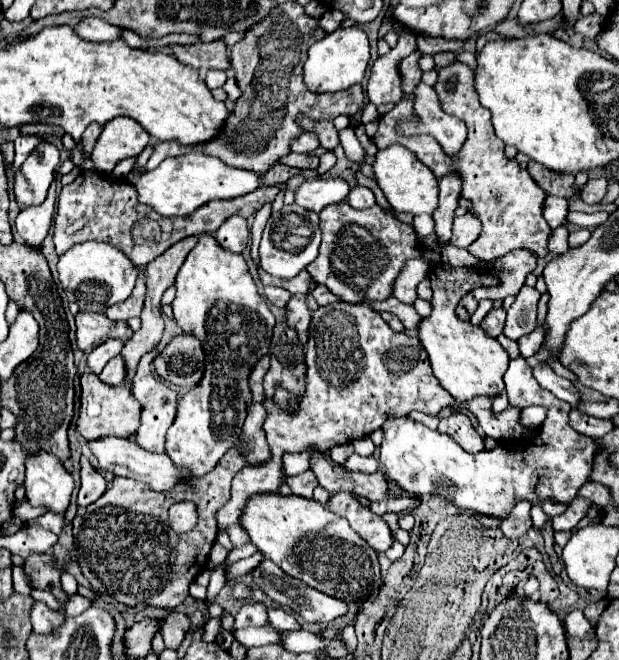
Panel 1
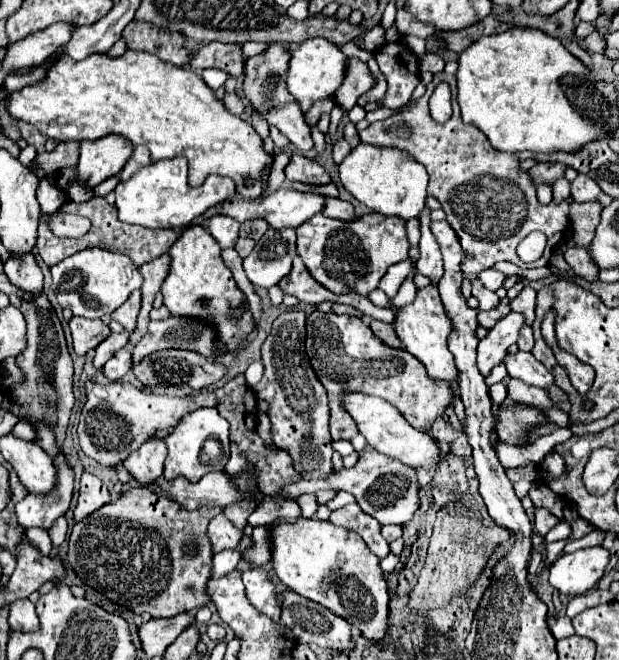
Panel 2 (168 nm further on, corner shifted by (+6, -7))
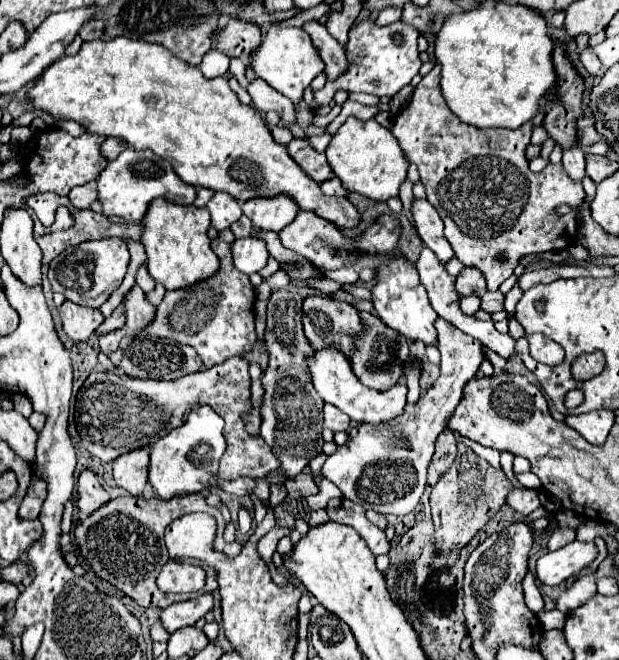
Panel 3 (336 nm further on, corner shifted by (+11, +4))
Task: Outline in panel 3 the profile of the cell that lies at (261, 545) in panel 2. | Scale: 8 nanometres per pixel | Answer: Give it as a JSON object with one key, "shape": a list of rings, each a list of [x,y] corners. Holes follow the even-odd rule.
{"shape":[[[273,486],[273,488],[271,488],[271,494],[269,494],[269,500],[267,500],[269,508],[275,510],[275,508],[285,500],[285,496],[287,496],[285,486]]]}

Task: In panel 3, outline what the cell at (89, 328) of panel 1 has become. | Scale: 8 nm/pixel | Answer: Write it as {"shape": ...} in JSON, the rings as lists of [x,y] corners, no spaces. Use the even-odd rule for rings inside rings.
{"shape":[[[69,300],[63,302],[63,306],[59,308],[59,314],[63,320],[63,330],[75,342],[85,342],[97,330],[97,326],[105,320],[101,310],[85,308]]]}

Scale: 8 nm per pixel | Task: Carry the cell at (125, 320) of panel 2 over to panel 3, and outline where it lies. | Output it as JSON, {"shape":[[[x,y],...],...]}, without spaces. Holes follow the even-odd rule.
{"shape":[[[137,284],[125,294],[123,304],[125,304],[125,316],[127,316],[125,328],[129,332],[137,332],[137,330],[145,328],[155,316],[155,306],[151,306],[145,300],[145,292]]]}

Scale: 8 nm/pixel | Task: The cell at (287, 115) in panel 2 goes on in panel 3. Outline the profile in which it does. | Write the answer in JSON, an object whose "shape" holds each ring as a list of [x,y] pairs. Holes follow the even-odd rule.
{"shape":[[[253,80],[247,88],[247,92],[251,94],[253,98],[253,106],[259,110],[259,112],[269,112],[269,110],[275,110],[279,116],[281,116],[281,122],[283,126],[293,126],[297,124],[297,118],[295,118],[295,108],[293,108],[293,102],[283,96],[281,92],[277,92],[275,88],[271,88],[265,80]]]}

